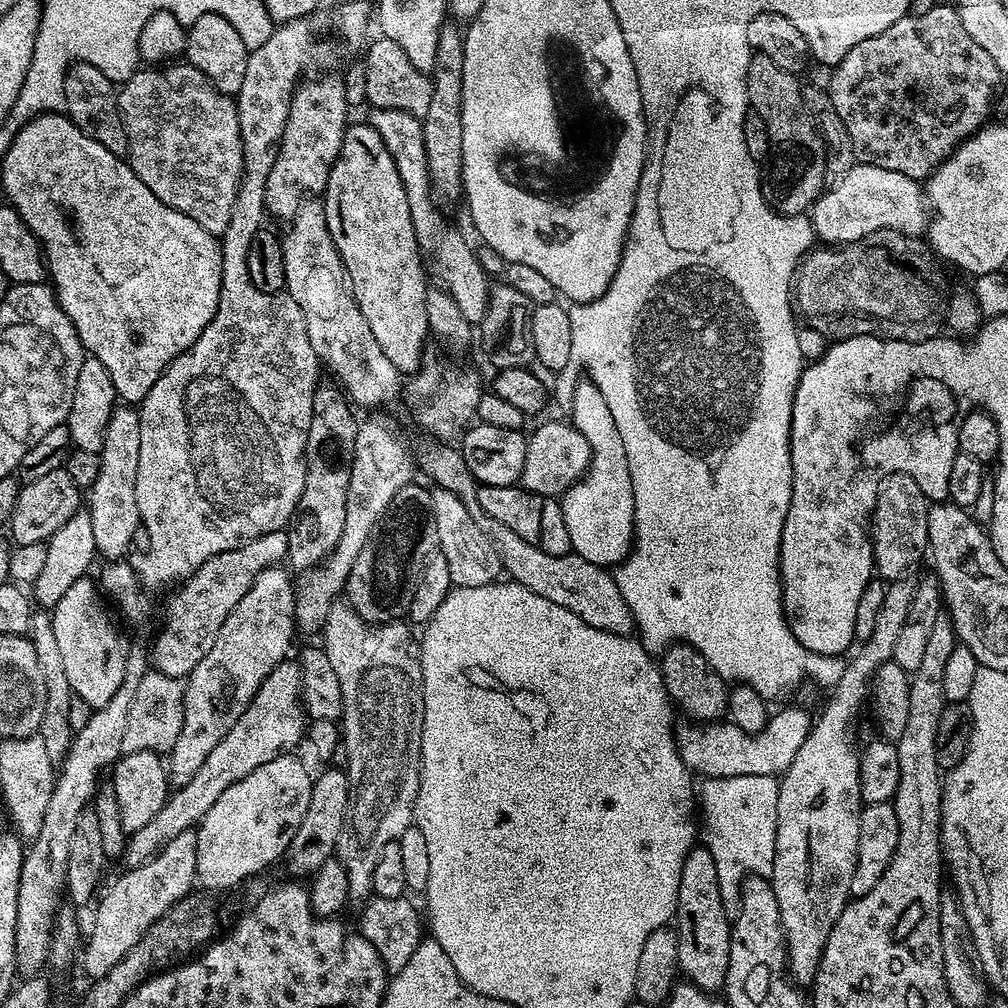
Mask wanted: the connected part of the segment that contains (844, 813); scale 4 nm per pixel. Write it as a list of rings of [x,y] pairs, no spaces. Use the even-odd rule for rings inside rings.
[[[893,580],[884,589],[882,610],[870,638],[855,649],[856,657],[845,663],[842,674],[831,685],[832,697],[821,716],[815,717],[802,750],[779,777],[776,849],[770,875],[774,898],[778,898],[780,921],[786,945],[786,972],[793,984],[811,985],[824,953],[830,930],[850,897],[848,887],[858,854],[858,793],[860,759],[856,750],[856,715],[869,699],[876,671],[889,663],[894,642],[910,610],[917,581]]]

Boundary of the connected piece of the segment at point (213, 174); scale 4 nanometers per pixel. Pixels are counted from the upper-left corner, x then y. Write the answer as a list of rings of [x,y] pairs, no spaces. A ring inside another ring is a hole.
[[[172,62],[167,66],[148,66],[143,70],[138,70],[128,80],[123,81],[118,95],[120,97],[120,116],[124,120],[124,129],[128,135],[126,163],[132,167],[134,174],[138,174],[138,178],[142,178],[142,182],[146,182],[146,186],[150,186],[150,190],[154,190],[156,197],[166,206],[194,218],[206,230],[223,234],[230,226],[234,202],[240,189],[240,179],[244,177],[244,143],[240,133],[235,99],[231,95],[219,92],[205,72],[198,70],[193,64],[187,62]]]

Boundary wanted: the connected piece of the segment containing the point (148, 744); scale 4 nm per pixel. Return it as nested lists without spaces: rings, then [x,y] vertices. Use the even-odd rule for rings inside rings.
[[[150,670],[134,690],[130,714],[126,714],[126,734],[122,734],[121,753],[150,751],[157,754],[171,753],[184,721],[185,681],[179,676],[167,676]]]

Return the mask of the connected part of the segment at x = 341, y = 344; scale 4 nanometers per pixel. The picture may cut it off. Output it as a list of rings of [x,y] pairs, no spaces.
[[[316,198],[305,199],[287,228],[288,240],[286,236],[283,241],[286,262],[284,286],[287,295],[292,296],[302,310],[316,359],[325,369],[336,371],[335,379],[357,407],[376,408],[388,403],[399,390],[401,393],[402,373],[390,358],[386,358],[382,346],[378,346],[370,330],[370,322],[366,322],[354,298],[348,271],[344,269],[338,246],[334,246],[334,238],[328,229],[323,203]]]

